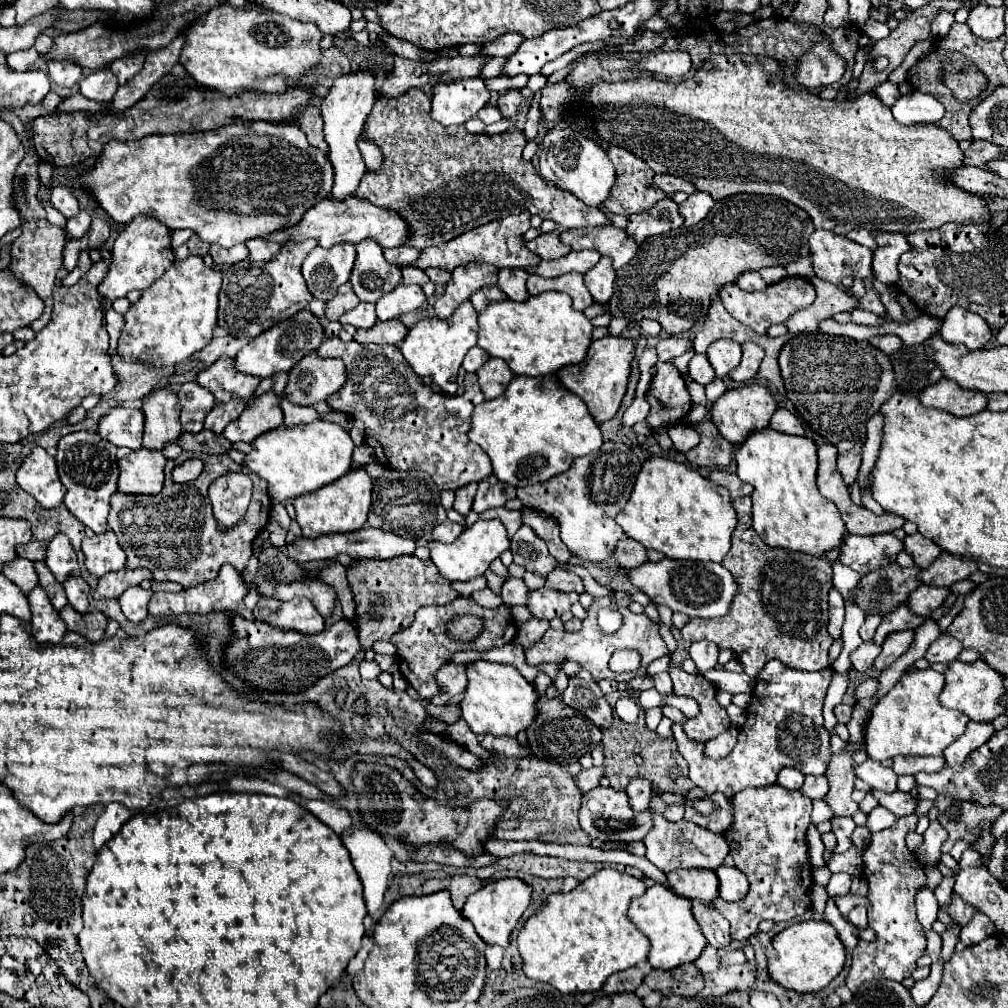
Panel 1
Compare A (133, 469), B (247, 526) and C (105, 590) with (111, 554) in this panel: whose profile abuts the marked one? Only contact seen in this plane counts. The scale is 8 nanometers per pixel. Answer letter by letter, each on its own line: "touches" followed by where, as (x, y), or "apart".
A: apart
B: touches (119, 544)
C: touches (112, 571)

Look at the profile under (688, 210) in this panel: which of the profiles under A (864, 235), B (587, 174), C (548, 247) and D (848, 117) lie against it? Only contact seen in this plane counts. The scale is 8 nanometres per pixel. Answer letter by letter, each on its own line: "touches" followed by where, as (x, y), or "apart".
A: apart
B: apart
C: apart
D: touches (708, 193)

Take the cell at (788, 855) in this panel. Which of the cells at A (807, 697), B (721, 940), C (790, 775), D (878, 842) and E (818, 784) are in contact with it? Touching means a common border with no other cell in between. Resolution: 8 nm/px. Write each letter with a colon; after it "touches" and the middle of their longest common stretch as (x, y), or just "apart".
A: touches (753, 786)
B: touches (725, 918)
C: touches (787, 788)
D: apart
E: touches (804, 795)

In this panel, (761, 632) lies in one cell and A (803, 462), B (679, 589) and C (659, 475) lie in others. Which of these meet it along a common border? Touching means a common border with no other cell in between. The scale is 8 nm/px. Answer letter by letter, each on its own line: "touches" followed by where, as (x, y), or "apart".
A: touches (779, 547)
B: touches (732, 598)
C: touches (733, 531)

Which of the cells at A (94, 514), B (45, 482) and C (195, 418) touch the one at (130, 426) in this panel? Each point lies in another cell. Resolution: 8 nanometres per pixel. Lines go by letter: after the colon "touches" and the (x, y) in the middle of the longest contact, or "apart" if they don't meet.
A: touches (107, 440)
B: apart
C: apart

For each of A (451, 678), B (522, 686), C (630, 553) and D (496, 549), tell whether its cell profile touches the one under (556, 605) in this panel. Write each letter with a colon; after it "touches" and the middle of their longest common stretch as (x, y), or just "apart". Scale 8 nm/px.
A: apart
B: apart
C: apart
D: apart

